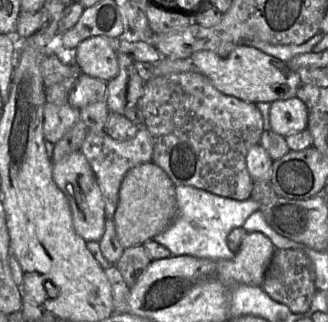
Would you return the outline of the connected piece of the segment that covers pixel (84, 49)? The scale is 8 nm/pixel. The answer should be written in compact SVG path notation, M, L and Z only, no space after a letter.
M104 36L88 38L66 55L72 56L72 62L81 74L108 82L119 72L117 53Z

